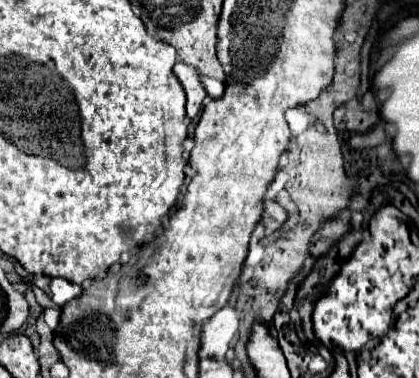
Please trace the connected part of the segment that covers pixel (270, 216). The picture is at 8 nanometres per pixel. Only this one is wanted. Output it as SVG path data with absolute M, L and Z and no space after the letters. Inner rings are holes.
M264 200L264 216L262 216L262 226L266 228L266 236L272 236L276 230L280 230L286 222L288 214L282 206L278 206L276 202Z

